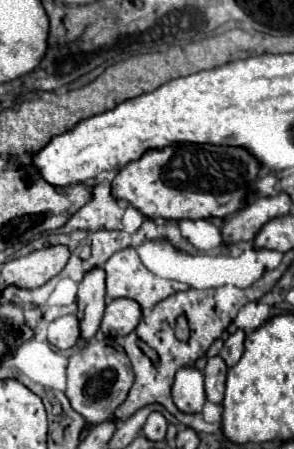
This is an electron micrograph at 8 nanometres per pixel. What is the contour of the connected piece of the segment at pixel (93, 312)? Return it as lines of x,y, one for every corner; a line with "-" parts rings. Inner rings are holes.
93,268
83,276
83,280
79,282
77,304
79,304
77,316
81,322
83,338
89,340
99,330
99,324
105,312
105,270
103,268

